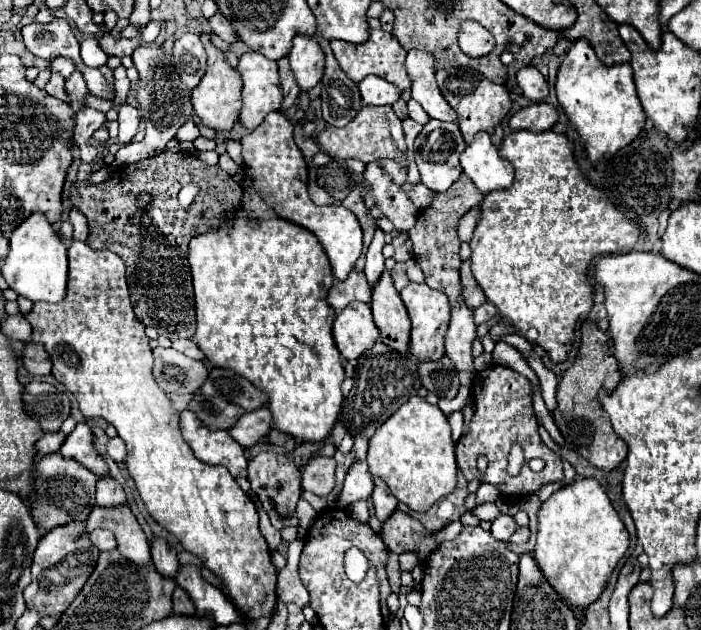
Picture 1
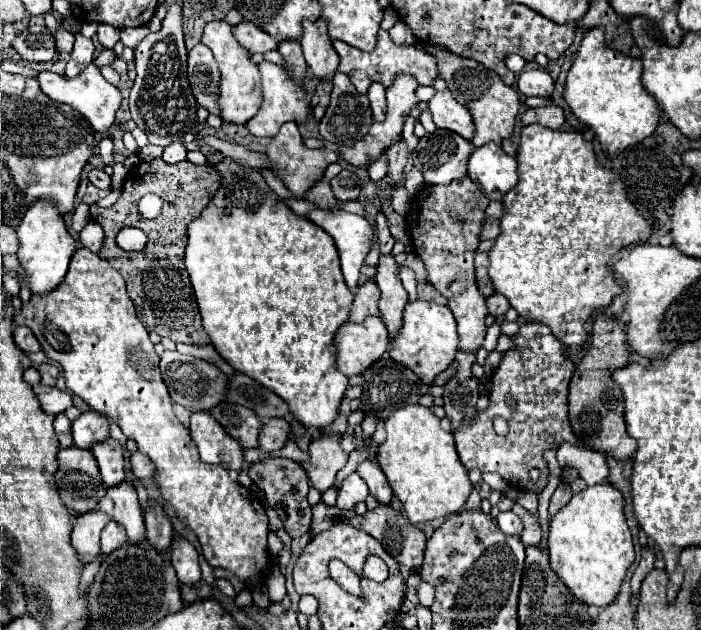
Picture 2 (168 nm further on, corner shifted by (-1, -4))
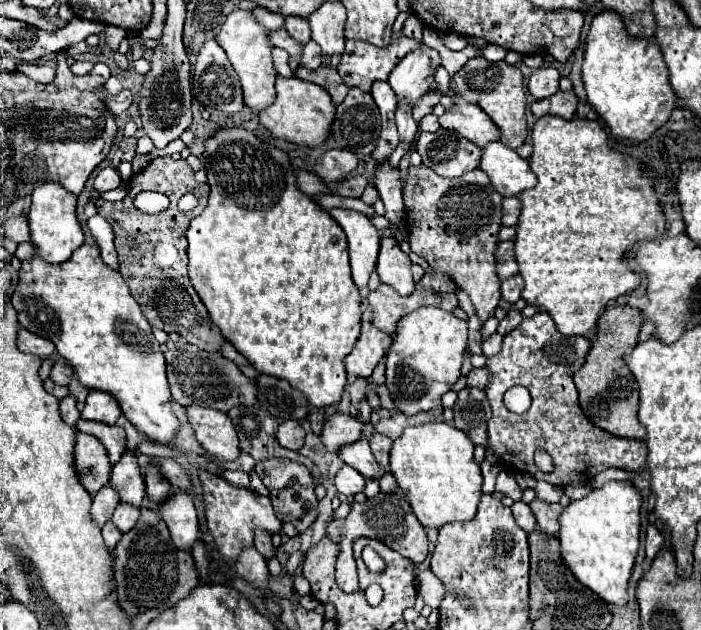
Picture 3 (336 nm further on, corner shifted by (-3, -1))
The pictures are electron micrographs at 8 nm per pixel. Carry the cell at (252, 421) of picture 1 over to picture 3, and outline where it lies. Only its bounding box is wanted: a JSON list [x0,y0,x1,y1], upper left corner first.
[276,420,306,452]

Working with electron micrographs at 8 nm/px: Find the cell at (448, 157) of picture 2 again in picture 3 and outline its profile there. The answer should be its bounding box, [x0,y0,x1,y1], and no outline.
[416,128,482,178]

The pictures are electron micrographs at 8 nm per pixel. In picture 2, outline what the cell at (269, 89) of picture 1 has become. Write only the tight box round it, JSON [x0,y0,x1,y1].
[246,61,308,137]

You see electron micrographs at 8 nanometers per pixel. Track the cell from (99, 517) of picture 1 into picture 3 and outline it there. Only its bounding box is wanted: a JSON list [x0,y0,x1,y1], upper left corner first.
[110,450,146,508]

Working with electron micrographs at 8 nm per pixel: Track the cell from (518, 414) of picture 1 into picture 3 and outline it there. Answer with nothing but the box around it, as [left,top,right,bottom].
[484,312,646,486]

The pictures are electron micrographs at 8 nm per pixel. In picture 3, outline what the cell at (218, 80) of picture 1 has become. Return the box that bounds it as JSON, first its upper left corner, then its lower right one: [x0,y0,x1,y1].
[216,10,278,112]

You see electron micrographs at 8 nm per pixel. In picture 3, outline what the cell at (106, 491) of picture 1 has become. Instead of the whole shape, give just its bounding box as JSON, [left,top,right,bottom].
[76,420,126,464]

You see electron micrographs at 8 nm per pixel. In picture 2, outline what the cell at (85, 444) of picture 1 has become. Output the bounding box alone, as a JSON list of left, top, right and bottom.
[72,411,108,451]

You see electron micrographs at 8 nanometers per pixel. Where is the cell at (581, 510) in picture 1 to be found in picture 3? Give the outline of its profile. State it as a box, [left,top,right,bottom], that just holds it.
[560,482,642,604]

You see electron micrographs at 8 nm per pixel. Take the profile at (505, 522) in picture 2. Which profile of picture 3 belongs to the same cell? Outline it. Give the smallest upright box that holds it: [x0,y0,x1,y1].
[512,502,536,532]

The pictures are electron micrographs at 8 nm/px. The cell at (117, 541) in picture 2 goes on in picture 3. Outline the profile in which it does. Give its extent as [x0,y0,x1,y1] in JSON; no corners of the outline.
[112,504,140,532]

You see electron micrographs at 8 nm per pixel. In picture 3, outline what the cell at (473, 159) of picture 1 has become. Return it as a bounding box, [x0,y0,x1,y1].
[480,142,536,196]

